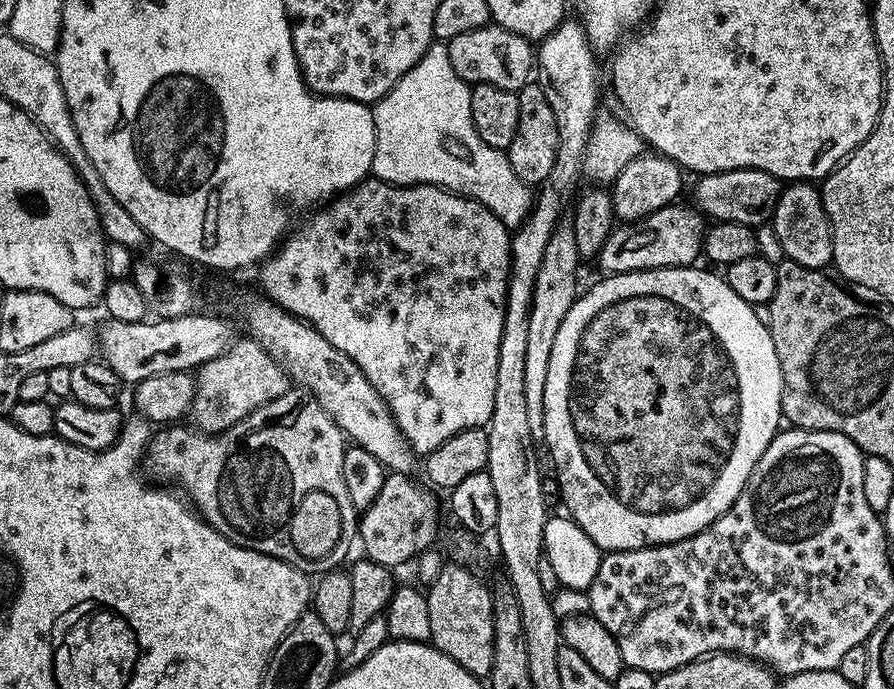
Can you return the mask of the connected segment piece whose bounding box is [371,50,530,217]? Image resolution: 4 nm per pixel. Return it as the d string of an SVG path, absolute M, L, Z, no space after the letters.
M436 51L427 52L381 100L376 101L371 109L376 131L371 175L377 181L389 186L431 186L467 198L469 201L479 202L484 206L488 206L491 202L492 192L500 196L504 192L504 187L508 187L504 192L508 201L504 204L503 215L523 217L530 208L527 198L524 197L526 188L508 167L505 153L495 148L487 148L485 144L479 142L467 144L466 141L456 137L456 123L459 120L468 122L472 118L470 114L472 88L454 74L447 51Z

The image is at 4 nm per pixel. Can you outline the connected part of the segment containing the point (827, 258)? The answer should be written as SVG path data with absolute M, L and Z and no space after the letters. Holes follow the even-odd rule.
M796 182L779 193L775 201L776 213L772 216L771 231L782 246L785 257L799 268L824 270L832 264L832 230L824 212L822 196L811 183ZM780 200L780 201L779 201ZM827 266L827 267L826 267Z

